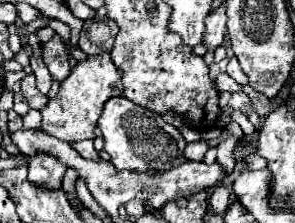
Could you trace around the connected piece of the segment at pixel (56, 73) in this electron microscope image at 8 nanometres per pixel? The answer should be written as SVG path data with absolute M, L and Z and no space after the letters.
M53 35L53 39L43 45L43 61L45 61L51 77L59 83L65 81L67 75L71 73L69 49L59 35Z

